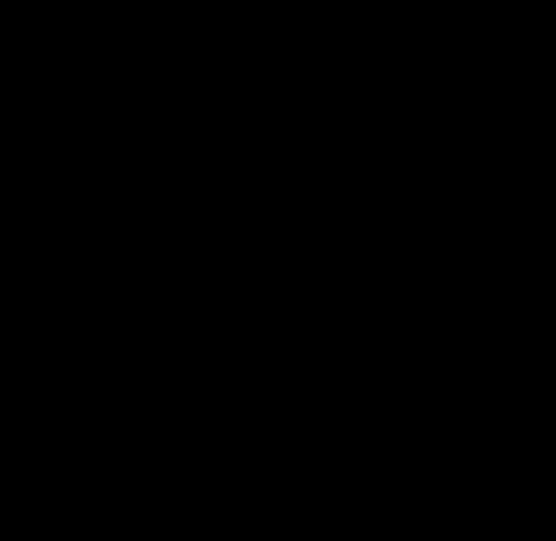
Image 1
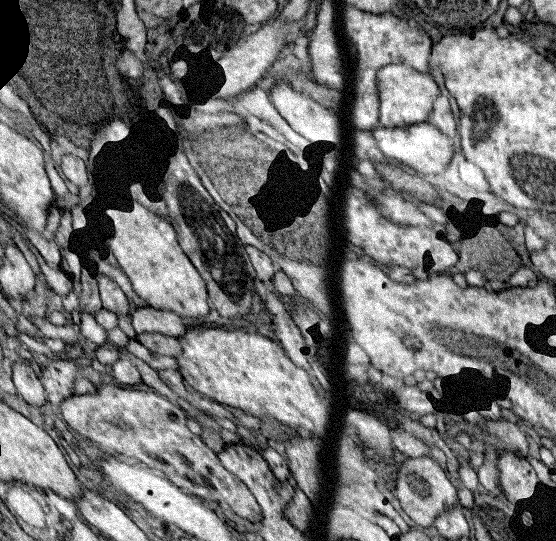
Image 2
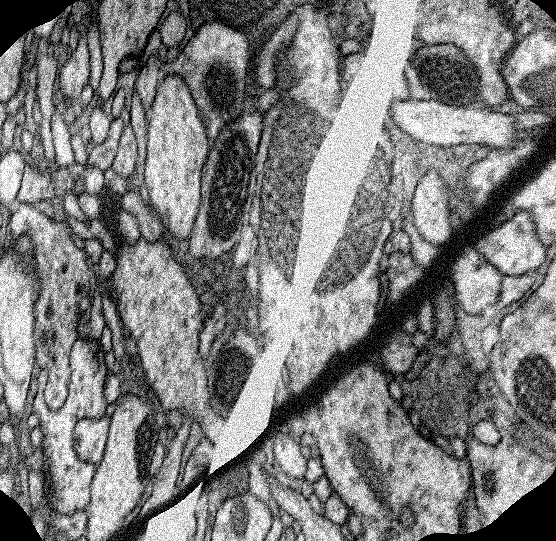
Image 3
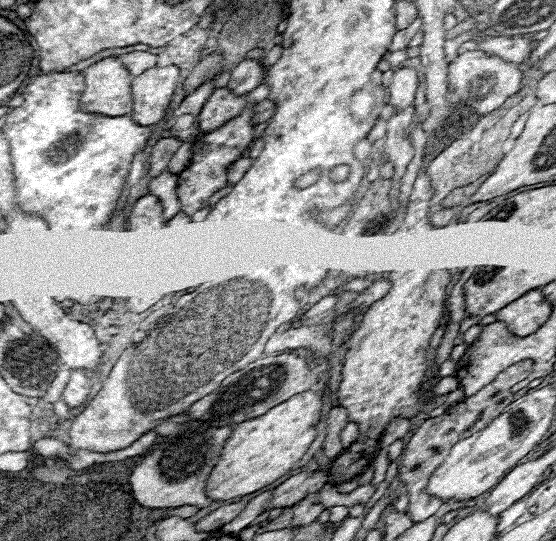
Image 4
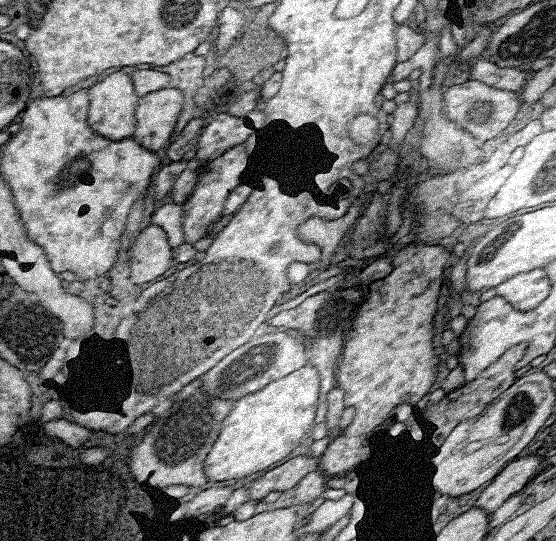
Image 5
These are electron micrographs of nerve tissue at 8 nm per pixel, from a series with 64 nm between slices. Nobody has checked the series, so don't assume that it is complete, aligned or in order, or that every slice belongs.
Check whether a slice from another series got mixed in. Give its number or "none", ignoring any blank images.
none

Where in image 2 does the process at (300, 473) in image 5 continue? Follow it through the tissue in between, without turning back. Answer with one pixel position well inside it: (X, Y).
(111, 298)

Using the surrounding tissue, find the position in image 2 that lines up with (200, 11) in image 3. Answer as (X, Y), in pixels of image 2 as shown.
(71, 130)

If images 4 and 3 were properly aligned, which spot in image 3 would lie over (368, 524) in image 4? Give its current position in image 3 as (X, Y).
(49, 164)

